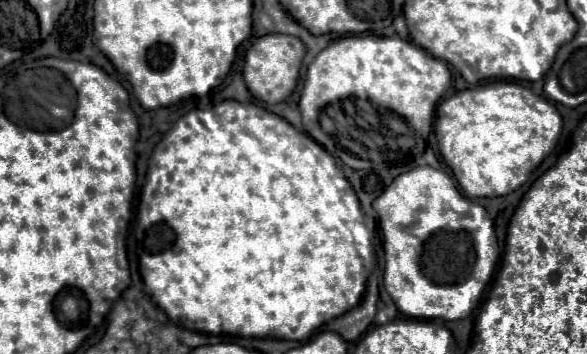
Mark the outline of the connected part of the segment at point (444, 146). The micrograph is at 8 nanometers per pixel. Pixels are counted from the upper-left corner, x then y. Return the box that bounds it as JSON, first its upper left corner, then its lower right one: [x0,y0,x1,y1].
[435,81,563,197]

